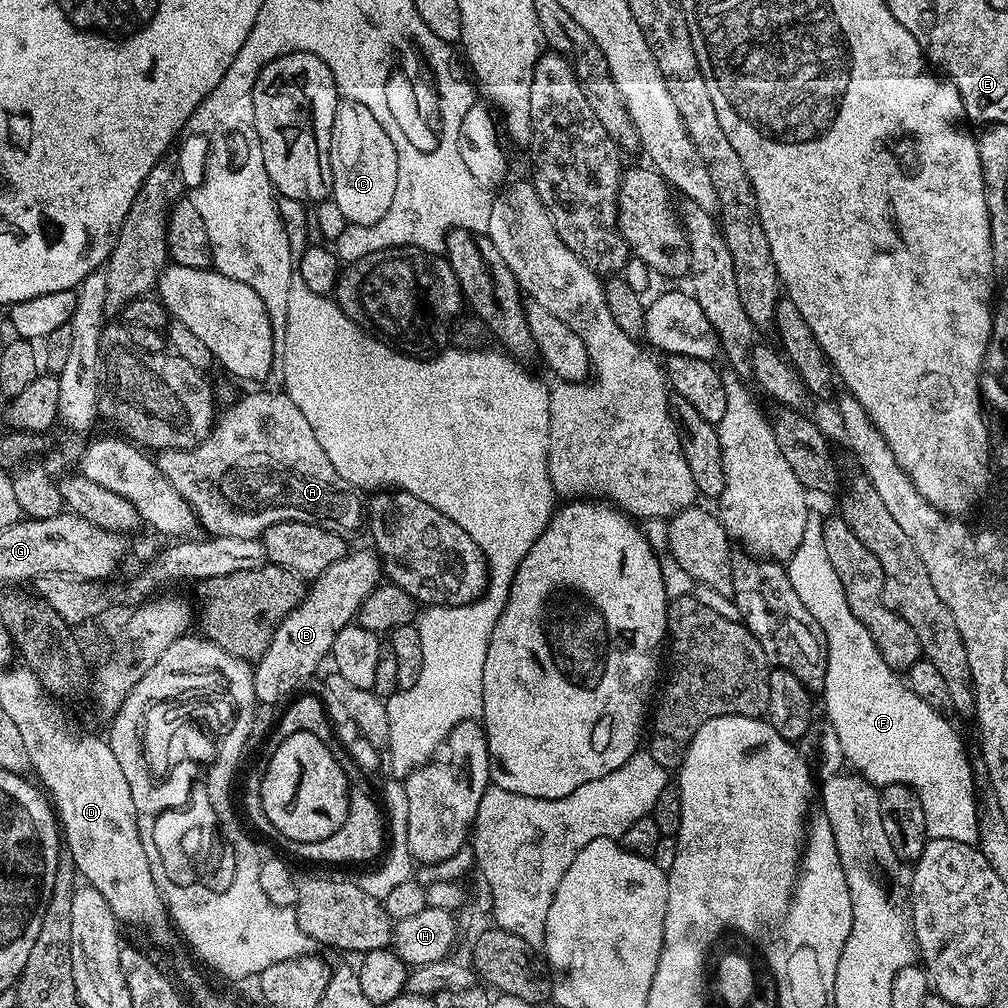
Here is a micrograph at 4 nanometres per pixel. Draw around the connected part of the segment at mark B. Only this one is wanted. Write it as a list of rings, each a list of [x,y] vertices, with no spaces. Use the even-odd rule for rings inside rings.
[[[349,551],[334,566],[326,566],[326,570],[320,576],[311,581],[310,587],[305,591],[304,601],[276,627],[272,641],[267,650],[255,661],[252,681],[254,682],[254,694],[261,705],[276,704],[283,696],[291,697],[297,691],[296,687],[307,676],[316,672],[316,667],[331,653],[334,638],[338,638],[338,630],[348,627],[356,619],[356,613],[360,611],[362,602],[376,589],[376,585],[382,580],[382,565],[380,557],[375,551],[352,552]]]

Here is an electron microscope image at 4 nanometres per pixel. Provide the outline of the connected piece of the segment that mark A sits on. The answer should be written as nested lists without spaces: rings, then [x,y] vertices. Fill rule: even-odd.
[[[283,390],[252,392],[242,397],[233,408],[219,413],[211,434],[197,448],[166,448],[155,457],[155,461],[170,486],[182,494],[195,512],[199,527],[205,528],[209,537],[257,538],[271,524],[295,520],[310,522],[322,526],[322,530],[347,537],[348,532],[362,528],[366,516],[365,501],[362,496],[360,500],[356,493],[359,491],[340,476],[337,468],[330,466],[330,458],[326,458],[322,446],[318,446],[318,438],[314,438],[306,414],[294,406]]]

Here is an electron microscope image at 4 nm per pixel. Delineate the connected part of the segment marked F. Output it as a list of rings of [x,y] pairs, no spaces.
[[[809,514],[806,518],[806,530],[802,542],[786,564],[790,586],[802,598],[802,606],[814,614],[818,626],[824,635],[824,645],[828,651],[826,682],[822,689],[824,696],[823,715],[834,726],[842,754],[853,773],[859,774],[871,784],[909,784],[922,798],[922,811],[926,814],[926,830],[929,840],[949,840],[963,844],[976,844],[979,838],[978,802],[976,806],[976,783],[973,775],[973,761],[956,733],[956,728],[947,720],[945,713],[934,706],[926,706],[918,694],[909,688],[901,673],[891,668],[882,658],[878,646],[873,642],[870,630],[858,622],[848,612],[848,603],[844,600],[842,582],[830,566],[830,554],[826,554],[824,541],[824,520]]]

